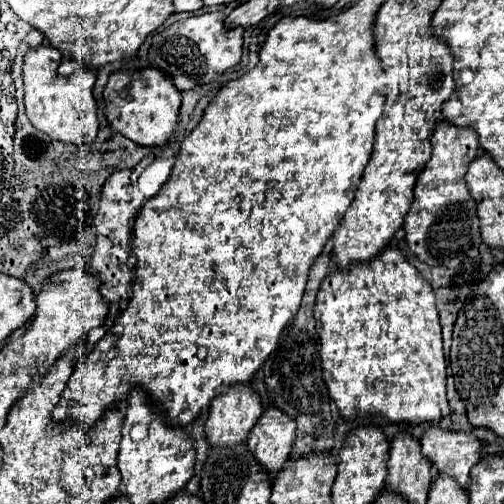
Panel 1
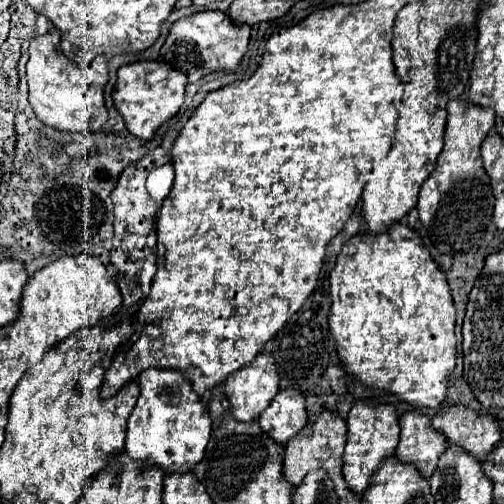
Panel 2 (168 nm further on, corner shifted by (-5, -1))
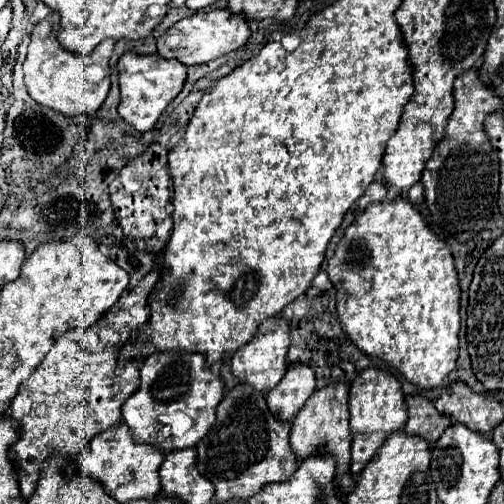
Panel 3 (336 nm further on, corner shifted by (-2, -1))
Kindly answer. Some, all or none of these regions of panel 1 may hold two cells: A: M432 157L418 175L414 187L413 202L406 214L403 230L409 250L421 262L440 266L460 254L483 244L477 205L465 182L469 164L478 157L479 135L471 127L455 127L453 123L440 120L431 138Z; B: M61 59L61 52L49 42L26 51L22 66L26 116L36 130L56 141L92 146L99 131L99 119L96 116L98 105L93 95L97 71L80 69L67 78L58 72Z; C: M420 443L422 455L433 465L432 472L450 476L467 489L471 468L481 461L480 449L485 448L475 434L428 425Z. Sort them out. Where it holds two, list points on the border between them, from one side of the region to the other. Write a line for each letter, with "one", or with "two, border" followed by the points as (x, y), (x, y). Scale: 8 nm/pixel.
A: one
B: one
C: one

